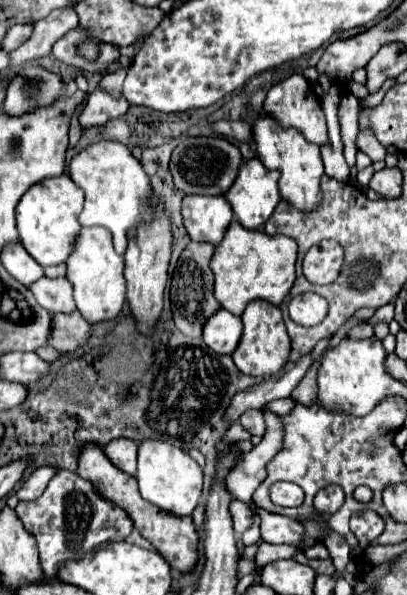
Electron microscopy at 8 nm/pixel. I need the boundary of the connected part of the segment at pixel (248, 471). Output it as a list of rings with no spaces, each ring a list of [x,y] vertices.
[[[264,413],[264,417],[268,427],[262,441],[256,447],[252,447],[252,451],[240,453],[240,461],[232,465],[232,469],[224,477],[228,493],[244,503],[250,503],[252,493],[266,477],[266,463],[272,459],[274,453],[278,453],[282,445],[280,417],[274,413]]]

